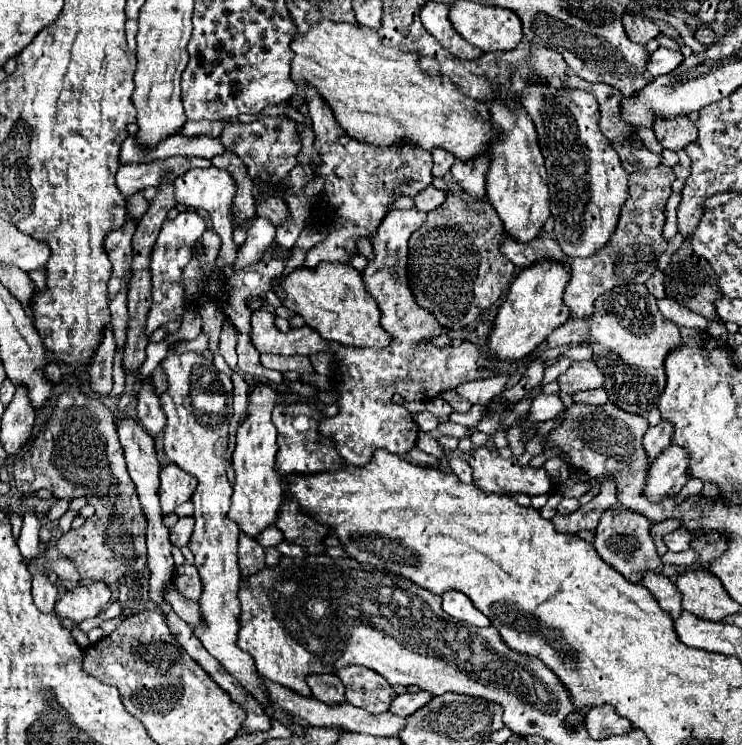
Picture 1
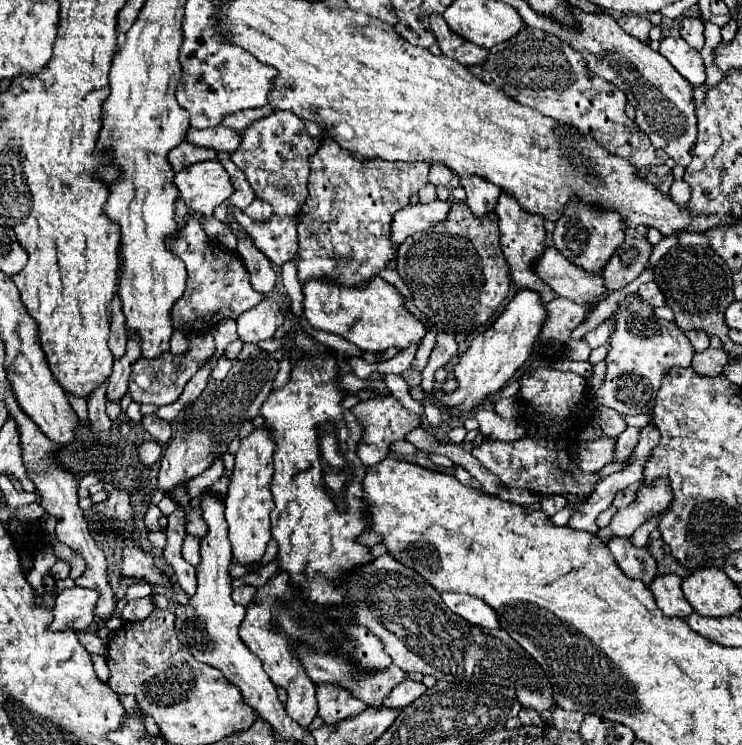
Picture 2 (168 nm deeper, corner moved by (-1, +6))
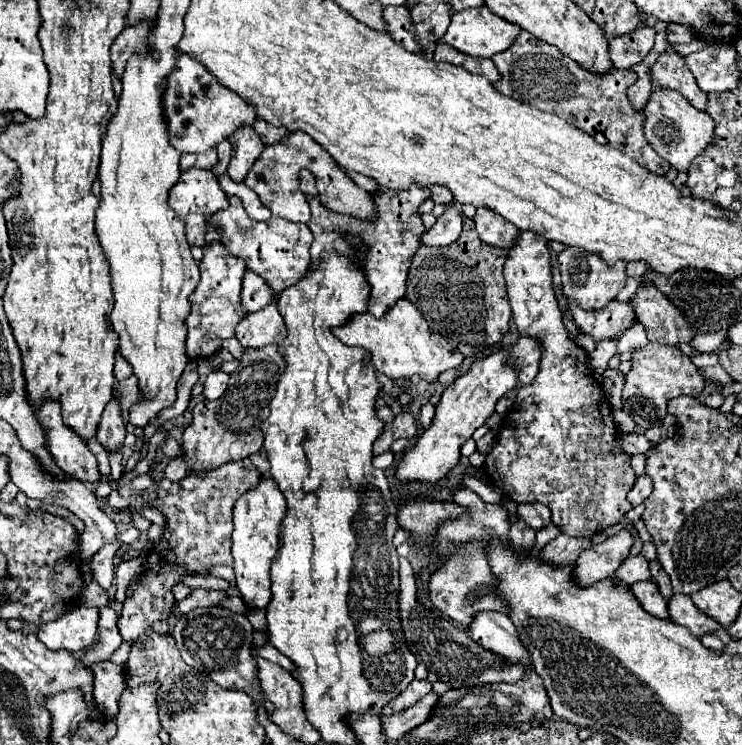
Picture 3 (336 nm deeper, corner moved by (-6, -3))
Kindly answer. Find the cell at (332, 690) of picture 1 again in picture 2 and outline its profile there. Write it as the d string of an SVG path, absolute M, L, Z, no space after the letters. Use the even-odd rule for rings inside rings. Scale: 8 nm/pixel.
M334 683L316 685L316 699L318 715L324 719L324 723L338 723L366 709L366 705L360 699L356 699L348 689Z

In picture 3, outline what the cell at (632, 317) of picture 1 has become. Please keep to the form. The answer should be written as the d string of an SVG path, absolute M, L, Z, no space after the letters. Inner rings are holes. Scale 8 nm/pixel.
M649 342L641 352L633 354L633 368L625 376L623 388L623 410L635 420L637 428L649 430L661 426L667 416L667 402L677 396L699 396L705 388L705 380L699 374L697 366L683 356L675 346L655 346Z

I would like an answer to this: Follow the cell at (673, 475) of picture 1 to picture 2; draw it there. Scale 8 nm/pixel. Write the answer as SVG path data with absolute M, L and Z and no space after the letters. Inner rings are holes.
M658 477L652 483L642 483L638 489L638 497L626 507L620 509L608 527L598 531L598 537L602 541L608 541L610 537L630 537L646 519L652 515L664 511L672 503L672 489L670 479Z

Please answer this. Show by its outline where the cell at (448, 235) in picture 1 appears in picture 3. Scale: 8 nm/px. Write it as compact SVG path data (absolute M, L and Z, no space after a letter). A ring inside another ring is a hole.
M463 218L459 240L441 248L439 258L433 256L433 248L419 248L409 270L407 300L413 302L429 326L459 348L463 356L479 356L487 348L497 346L509 332L511 306L503 278L505 260L507 252L483 244L475 232L475 224Z

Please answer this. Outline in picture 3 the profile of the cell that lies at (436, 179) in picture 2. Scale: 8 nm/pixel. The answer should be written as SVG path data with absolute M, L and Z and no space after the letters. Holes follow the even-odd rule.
M433 186L433 188L431 188L431 200L433 200L435 204L451 204L451 202L453 202L449 190L447 190L447 188L441 188L441 186Z

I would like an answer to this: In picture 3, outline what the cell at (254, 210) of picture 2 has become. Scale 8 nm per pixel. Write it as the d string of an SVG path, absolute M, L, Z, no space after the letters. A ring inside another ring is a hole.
M221 174L217 176L219 178L219 186L227 192L227 194L235 194L239 196L245 208L245 212L253 218L253 220L267 220L271 218L271 212L267 210L267 206L263 206L263 202L259 200L259 196L246 186L245 184L239 184L239 182L231 182L229 176Z

